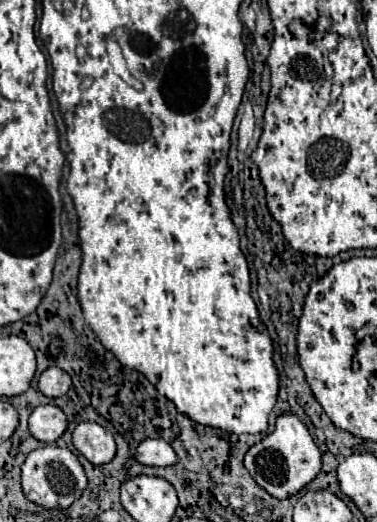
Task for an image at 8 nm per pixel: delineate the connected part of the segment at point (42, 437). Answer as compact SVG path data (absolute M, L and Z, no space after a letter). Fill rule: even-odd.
M39 405L29 417L29 431L41 443L55 443L67 431L67 415L57 405Z

